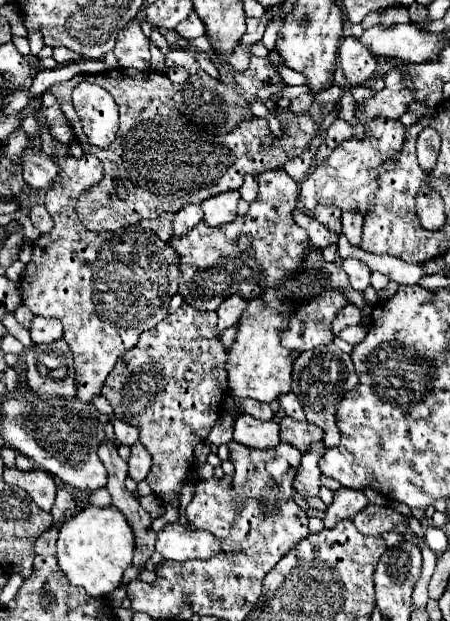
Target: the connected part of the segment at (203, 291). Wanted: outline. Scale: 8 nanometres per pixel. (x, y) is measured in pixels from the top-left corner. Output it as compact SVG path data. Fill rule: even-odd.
M284 169L266 171L258 177L258 183L258 197L246 215L222 227L198 223L198 227L192 229L184 239L170 239L180 255L182 277L178 293L182 293L184 299L200 311L216 311L218 305L232 293L252 299L266 287L276 287L276 283L282 283L300 267L304 259L310 239L292 219L292 211L300 195L298 183ZM242 233L252 237L252 245L246 251L240 251L234 245L236 237Z

